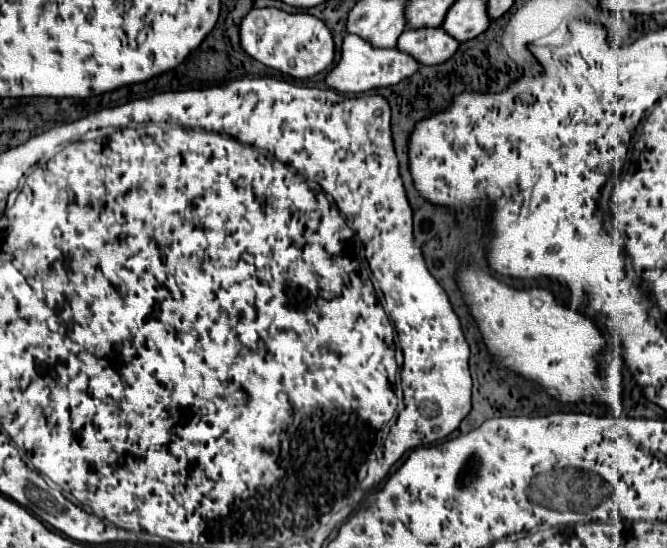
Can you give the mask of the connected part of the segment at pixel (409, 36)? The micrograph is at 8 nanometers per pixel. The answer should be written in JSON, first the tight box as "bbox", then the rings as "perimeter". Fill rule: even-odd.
{"bbox":[399,26,459,64],"perimeter":[[[441,26],[439,28],[407,28],[399,42],[399,50],[415,54],[421,64],[437,64],[451,58],[459,48],[459,42],[447,34]]]}

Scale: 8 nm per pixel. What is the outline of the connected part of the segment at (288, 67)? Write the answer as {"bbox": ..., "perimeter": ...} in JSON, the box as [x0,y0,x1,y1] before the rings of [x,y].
{"bbox":[241,8,335,78],"perimeter":[[[255,8],[241,22],[241,46],[255,60],[293,78],[309,78],[333,64],[335,40],[327,24],[313,14],[285,12],[279,8]]]}

